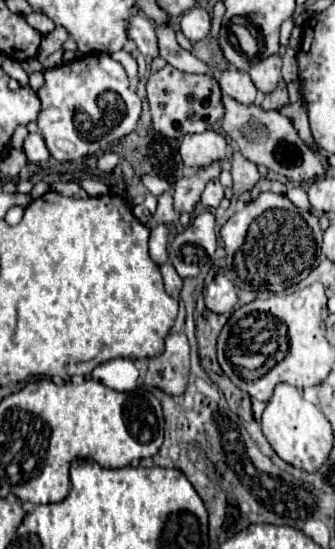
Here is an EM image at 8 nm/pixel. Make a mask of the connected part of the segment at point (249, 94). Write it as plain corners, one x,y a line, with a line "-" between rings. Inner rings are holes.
228,67
218,75
218,83
222,87
222,93
230,95
232,99
236,99
244,105
250,105
256,99
258,91
256,91
256,87
254,87
254,83
246,71

